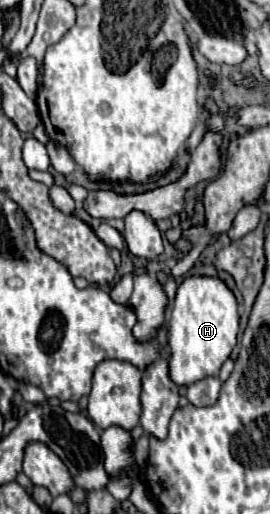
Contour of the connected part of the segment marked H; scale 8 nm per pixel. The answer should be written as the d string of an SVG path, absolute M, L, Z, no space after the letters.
M188 276L176 292L170 314L170 378L182 384L194 384L204 376L216 376L222 362L230 356L238 336L238 308L232 290L218 276Z

